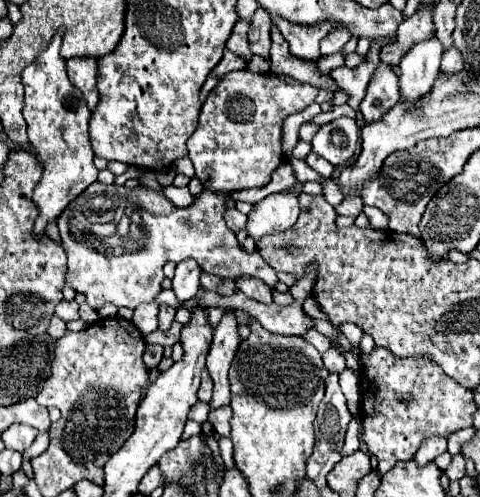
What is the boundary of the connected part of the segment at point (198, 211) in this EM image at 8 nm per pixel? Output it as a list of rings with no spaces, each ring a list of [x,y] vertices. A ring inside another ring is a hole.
[[[93,182],[57,218],[61,242],[67,252],[65,282],[73,290],[85,294],[87,304],[93,310],[99,310],[105,302],[113,302],[117,308],[135,308],[151,302],[161,292],[165,262],[195,258],[207,274],[233,280],[251,276],[273,288],[277,284],[277,272],[257,252],[241,250],[237,246],[235,232],[225,226],[225,198],[227,194],[203,190],[191,206],[179,208],[167,200],[163,192],[153,192],[143,186],[129,190],[125,186],[105,186],[101,182]],[[115,202],[119,202],[117,208]],[[125,206],[137,206],[143,222],[143,234],[133,236],[117,228],[111,234],[97,230],[99,226],[103,228],[103,224],[119,224]],[[125,238],[131,238],[131,242],[125,242]]]

